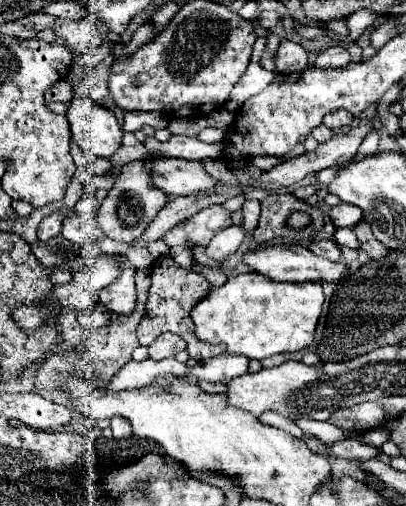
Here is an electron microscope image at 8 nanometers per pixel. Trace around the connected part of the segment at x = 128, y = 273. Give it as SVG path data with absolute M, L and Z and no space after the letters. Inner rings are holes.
M114 255L114 259L122 261L122 277L118 277L114 283L102 289L100 303L116 315L130 315L138 303L134 287L134 267L124 255Z

